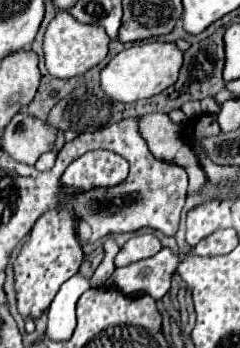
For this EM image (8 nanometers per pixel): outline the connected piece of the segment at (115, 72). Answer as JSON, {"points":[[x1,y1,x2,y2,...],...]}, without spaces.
{"points":[[155,39,136,43,122,53,118,53,100,73,102,91,120,103,132,103,138,99,148,99,178,79,178,69,182,65,182,51,176,43,162,43]]}

